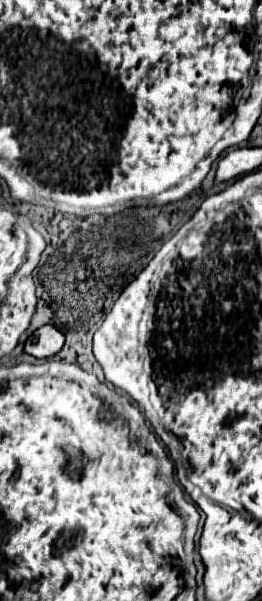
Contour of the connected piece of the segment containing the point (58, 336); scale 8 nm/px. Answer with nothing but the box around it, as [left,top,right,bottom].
[25,326,65,358]

